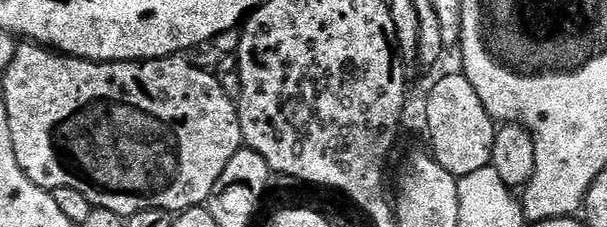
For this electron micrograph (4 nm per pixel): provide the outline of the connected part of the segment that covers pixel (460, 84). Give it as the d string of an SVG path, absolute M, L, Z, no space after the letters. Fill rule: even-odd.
M463 72L460 73L446 74L429 91L428 102L424 105L424 121L428 124L428 141L432 144L431 156L437 165L450 171L450 175L454 175L458 179L466 175L474 175L474 171L482 171L491 166L494 139L498 128L497 122L489 115L482 103L481 90L476 90L472 86L475 84Z

